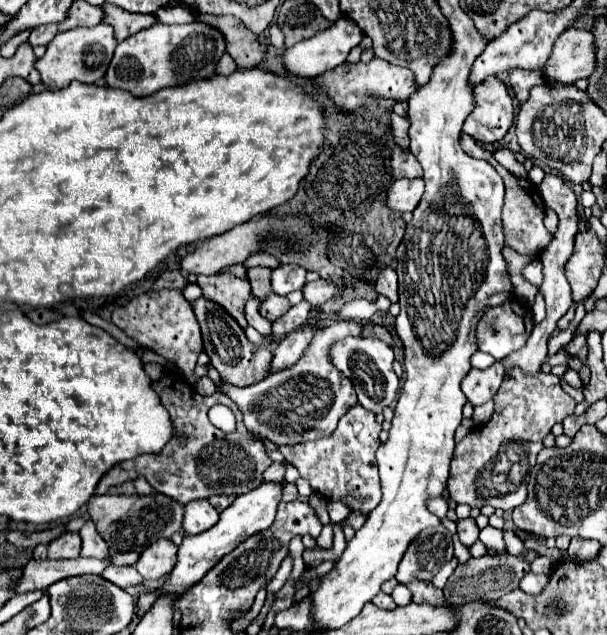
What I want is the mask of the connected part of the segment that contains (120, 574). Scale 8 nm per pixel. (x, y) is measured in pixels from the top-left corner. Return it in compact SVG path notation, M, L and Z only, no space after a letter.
M131 565L131 567L105 567L105 571L101 573L103 579L111 581L113 585L121 587L121 589L129 589L133 585L141 585L143 583L143 577L137 573L137 569Z

